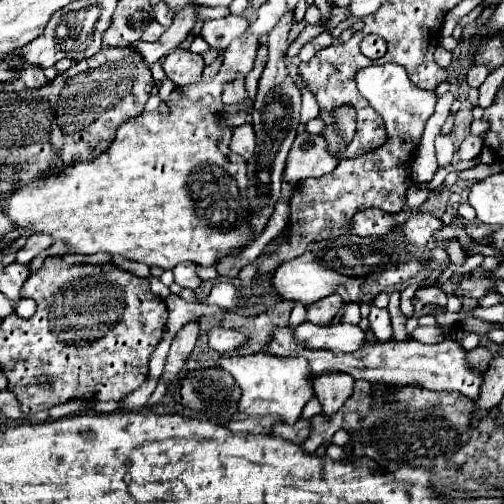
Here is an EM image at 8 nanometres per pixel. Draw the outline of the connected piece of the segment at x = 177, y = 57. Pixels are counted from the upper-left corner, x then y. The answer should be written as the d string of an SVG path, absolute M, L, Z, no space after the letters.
M175 49L173 53L169 53L163 61L163 71L165 75L177 85L177 87L185 87L191 85L193 81L201 79L205 61L201 55L191 53L187 49Z

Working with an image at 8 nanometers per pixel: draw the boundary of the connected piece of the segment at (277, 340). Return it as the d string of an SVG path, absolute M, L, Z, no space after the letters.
M289 327L275 329L273 341L263 349L265 353L281 355L281 357L293 357L303 355L313 373L321 373L325 369L339 369L343 373L349 373L353 379L367 379L367 381L379 381L379 383L405 383L405 385L423 385L433 391L461 391L469 399L477 399L481 393L483 377L481 373L469 365L467 353L461 345L457 345L451 339L445 339L437 345L423 345L419 341L407 339L407 341L391 341L391 343L375 343L365 345L357 353L335 353L335 351L315 351L295 341Z

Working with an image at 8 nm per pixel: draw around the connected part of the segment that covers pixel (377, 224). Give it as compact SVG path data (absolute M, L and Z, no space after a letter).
M367 209L365 213L357 213L357 217L353 217L349 233L359 235L359 237L381 239L389 235L391 231L395 231L395 227L397 227L397 221L387 211Z

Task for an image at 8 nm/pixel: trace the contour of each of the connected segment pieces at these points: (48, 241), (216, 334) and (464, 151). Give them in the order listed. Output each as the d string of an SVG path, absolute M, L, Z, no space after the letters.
M35 233L35 235L31 235L31 237L27 239L27 245L17 251L17 261L29 263L33 257L37 257L43 249L47 249L47 247L51 247L51 245L53 245L53 239L51 239L49 235L45 235L45 233Z
M213 327L209 331L209 347L217 353L231 353L247 343L247 337L243 333L237 333L235 329L225 327Z
M469 135L469 137L461 143L461 147L459 147L459 151L457 151L457 157L459 157L461 161L471 161L471 159L477 159L477 157L479 157L481 149L483 149L483 141L481 141L479 137L475 137L475 135Z

